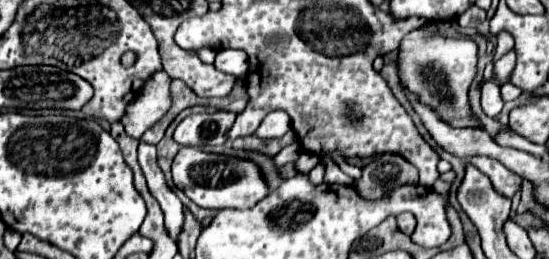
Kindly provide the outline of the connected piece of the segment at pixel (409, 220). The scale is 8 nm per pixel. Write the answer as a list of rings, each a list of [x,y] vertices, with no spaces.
[[[399,214],[399,216],[397,216],[397,226],[399,226],[401,232],[411,234],[413,228],[415,228],[415,218],[413,218],[413,214]]]

